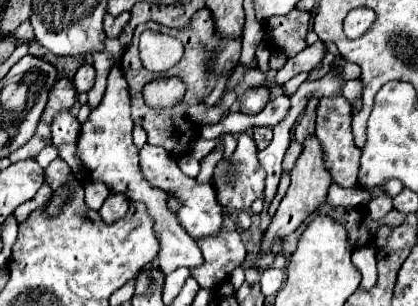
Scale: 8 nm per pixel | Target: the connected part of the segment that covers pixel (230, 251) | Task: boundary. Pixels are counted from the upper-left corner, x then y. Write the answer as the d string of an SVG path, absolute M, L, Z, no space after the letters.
M223 209L223 231L221 235L197 239L203 253L203 263L191 271L201 287L219 287L231 277L231 271L245 259L247 251L237 231L237 221L227 209Z

